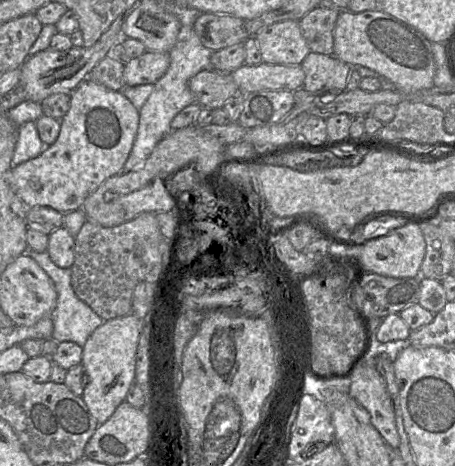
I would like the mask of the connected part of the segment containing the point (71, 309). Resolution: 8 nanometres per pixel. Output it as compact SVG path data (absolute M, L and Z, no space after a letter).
M28 249L26 254L29 254L46 272L57 292L56 306L50 315L53 321L52 338L58 342L71 341L83 348L88 337L104 323L104 320L75 294L71 284L70 268L60 268L55 265L47 252L39 253Z

